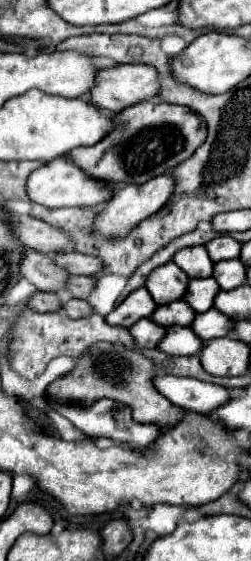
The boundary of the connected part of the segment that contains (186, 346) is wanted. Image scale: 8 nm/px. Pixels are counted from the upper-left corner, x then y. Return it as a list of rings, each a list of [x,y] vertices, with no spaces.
[[[172,326],[166,328],[164,340],[156,348],[168,356],[194,356],[200,352],[202,340],[188,326]]]

